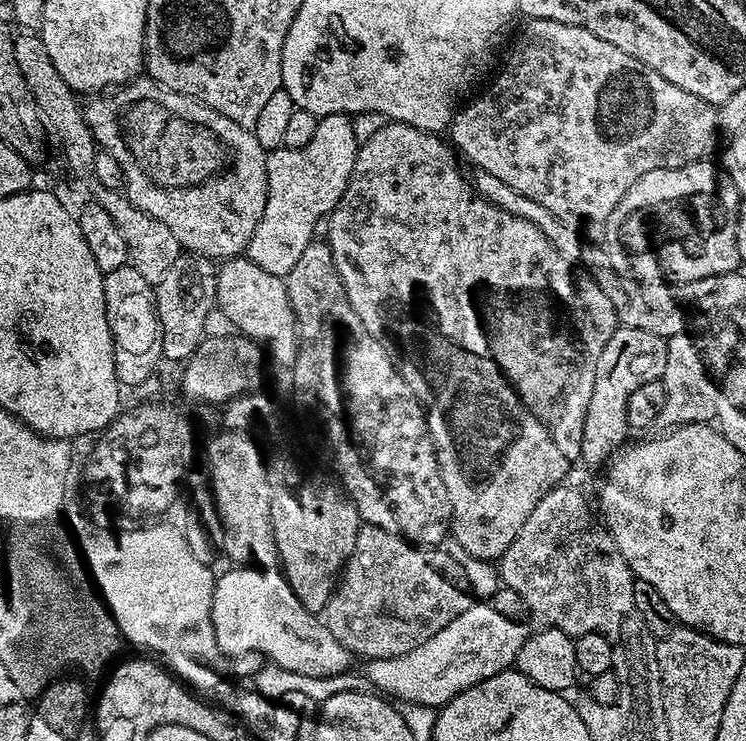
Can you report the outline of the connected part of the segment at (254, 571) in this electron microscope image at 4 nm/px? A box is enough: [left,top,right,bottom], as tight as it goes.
[212,566,354,680]

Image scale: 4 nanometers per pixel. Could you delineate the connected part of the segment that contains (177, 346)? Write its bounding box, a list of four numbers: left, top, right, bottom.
[154,252,217,361]

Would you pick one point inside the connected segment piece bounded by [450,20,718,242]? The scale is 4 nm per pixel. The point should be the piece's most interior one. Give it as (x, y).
(570, 121)

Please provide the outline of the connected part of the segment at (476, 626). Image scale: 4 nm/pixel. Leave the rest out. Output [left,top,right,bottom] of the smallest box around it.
[366,587,530,709]

